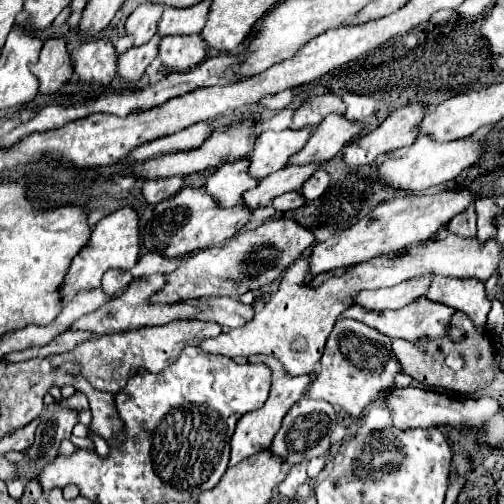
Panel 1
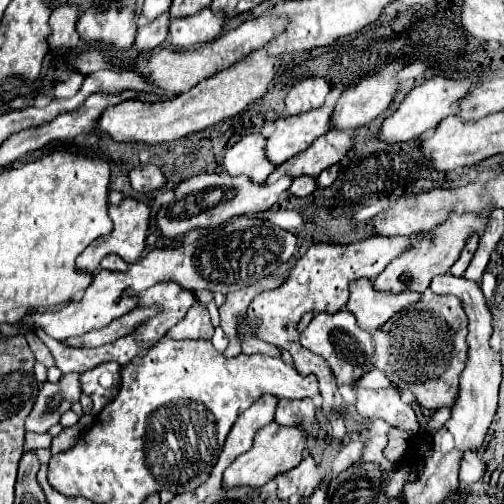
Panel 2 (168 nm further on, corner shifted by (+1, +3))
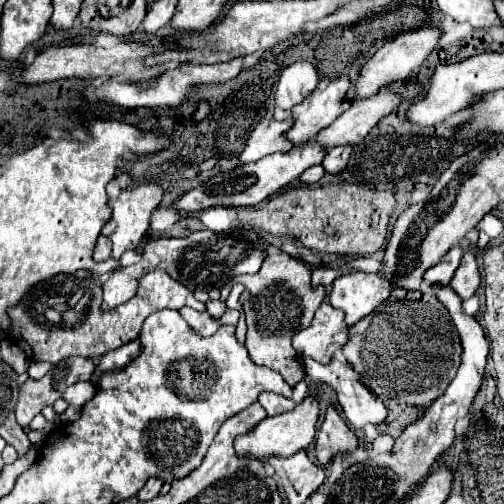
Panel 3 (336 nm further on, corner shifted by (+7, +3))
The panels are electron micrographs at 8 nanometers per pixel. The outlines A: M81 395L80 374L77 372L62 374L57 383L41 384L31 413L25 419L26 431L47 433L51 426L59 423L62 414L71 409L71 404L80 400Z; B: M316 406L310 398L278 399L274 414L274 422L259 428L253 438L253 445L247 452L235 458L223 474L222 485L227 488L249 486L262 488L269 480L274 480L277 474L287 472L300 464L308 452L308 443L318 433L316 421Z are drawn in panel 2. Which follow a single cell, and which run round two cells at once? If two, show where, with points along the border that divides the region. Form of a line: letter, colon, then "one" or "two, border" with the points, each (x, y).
A: one
B: two, border (274, 421), (281, 425), (298, 425), (312, 436)

